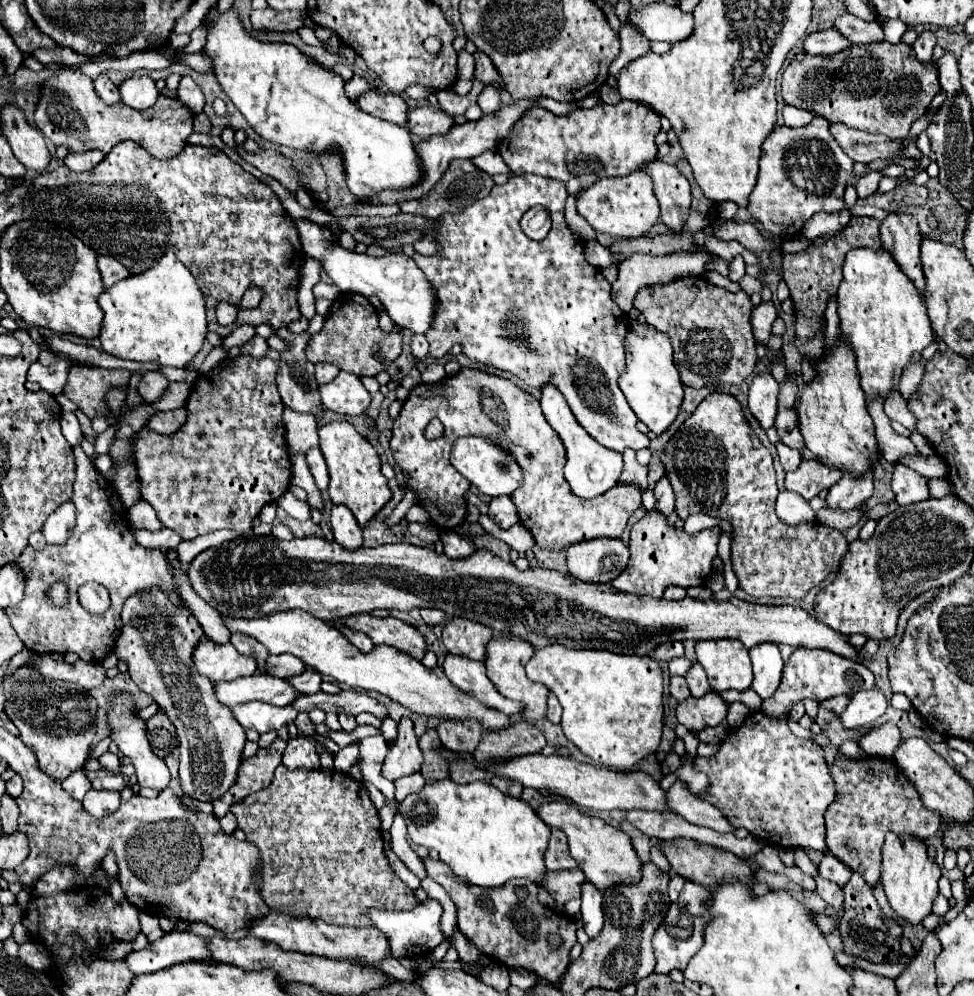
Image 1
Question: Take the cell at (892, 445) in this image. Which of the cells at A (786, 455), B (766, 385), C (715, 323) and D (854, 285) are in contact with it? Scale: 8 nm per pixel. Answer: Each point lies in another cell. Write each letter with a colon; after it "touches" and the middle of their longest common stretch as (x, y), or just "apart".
A: apart
B: apart
C: apart
D: touches (876, 395)

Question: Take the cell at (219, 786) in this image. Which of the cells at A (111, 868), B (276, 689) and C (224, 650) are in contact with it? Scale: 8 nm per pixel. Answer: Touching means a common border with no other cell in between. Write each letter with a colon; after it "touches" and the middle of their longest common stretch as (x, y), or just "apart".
A: apart
B: touches (218, 699)
C: touches (195, 664)

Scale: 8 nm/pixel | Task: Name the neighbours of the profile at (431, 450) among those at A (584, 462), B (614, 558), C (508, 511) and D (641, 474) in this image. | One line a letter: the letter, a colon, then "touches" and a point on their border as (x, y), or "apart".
A: touches (564, 459)
B: touches (592, 538)
C: touches (516, 506)
D: touches (631, 484)

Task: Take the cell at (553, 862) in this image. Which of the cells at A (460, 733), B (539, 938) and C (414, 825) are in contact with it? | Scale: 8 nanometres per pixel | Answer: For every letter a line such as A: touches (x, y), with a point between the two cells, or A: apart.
A: apart
B: apart
C: touches (545, 850)

